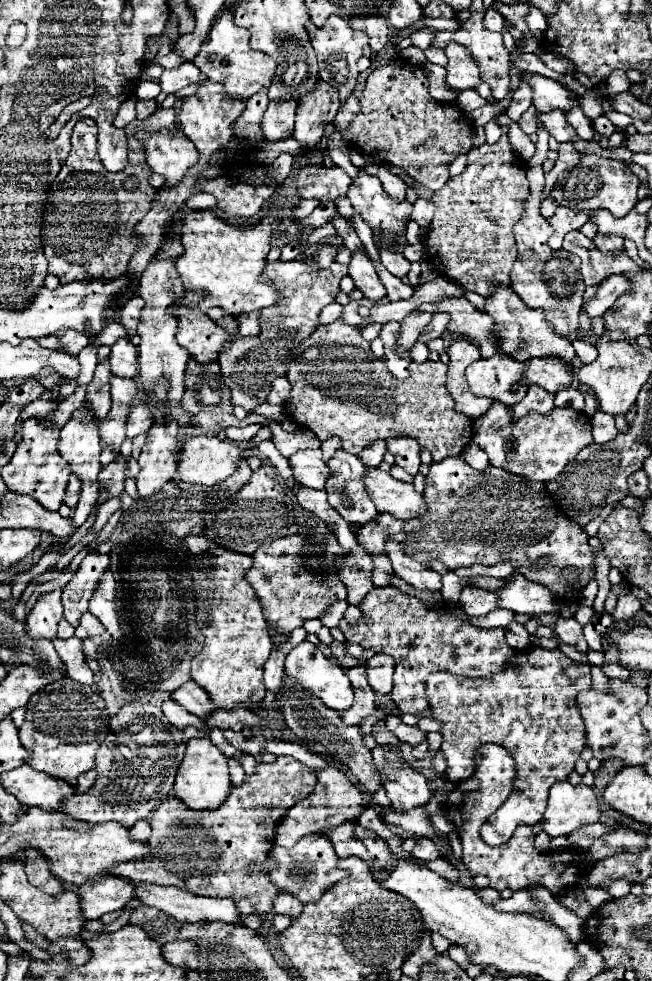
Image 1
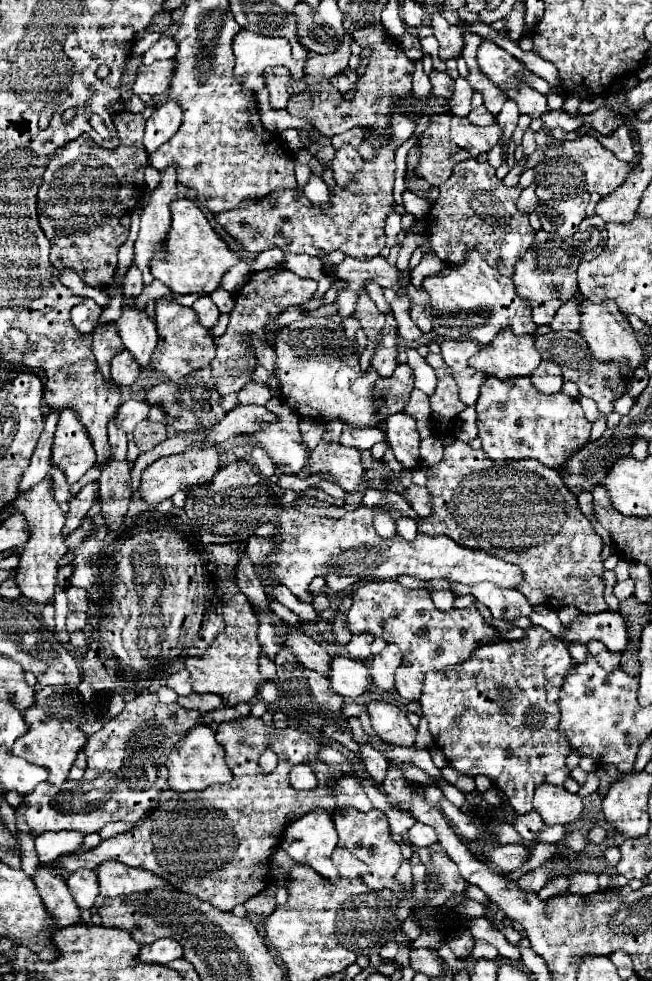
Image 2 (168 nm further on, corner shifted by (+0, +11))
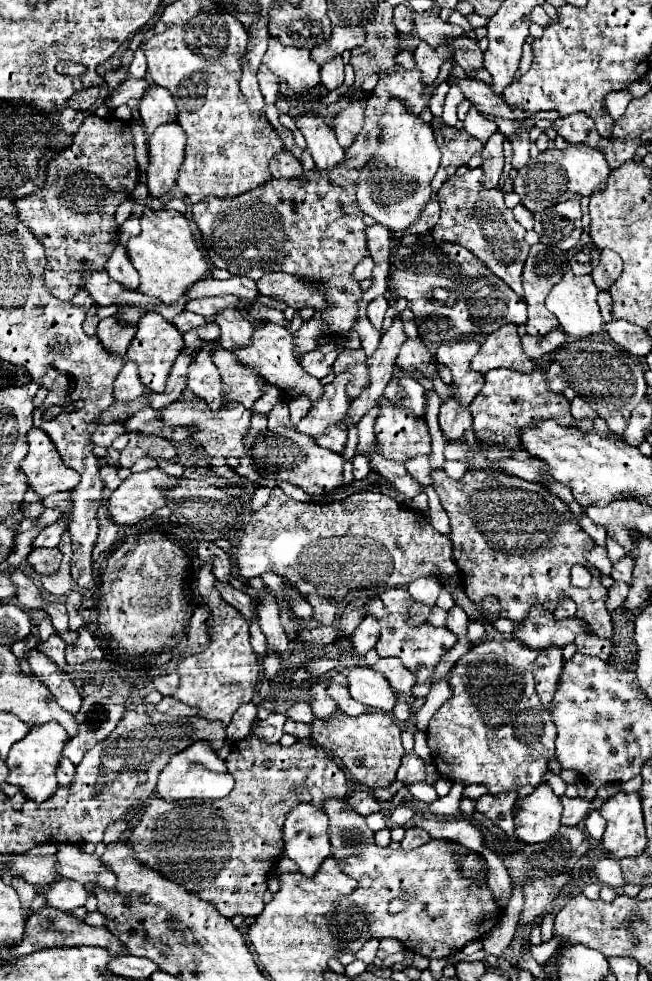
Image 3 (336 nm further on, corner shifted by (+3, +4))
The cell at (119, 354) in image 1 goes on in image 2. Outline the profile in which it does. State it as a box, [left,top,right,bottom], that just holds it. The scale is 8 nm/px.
[112,351,142,387]

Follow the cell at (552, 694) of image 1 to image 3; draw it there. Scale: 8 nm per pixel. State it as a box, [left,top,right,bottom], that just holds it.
[427,638,563,794]

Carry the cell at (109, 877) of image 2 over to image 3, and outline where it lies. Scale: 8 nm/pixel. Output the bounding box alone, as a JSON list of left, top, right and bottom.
[57,844,117,890]

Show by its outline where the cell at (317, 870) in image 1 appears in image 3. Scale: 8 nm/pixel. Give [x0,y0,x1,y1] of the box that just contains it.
[283,804,331,876]

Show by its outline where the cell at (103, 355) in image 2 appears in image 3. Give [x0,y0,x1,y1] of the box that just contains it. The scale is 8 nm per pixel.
[95,316,135,358]

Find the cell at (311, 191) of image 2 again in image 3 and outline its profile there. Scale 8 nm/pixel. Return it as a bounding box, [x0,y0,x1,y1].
[271,150,305,178]

